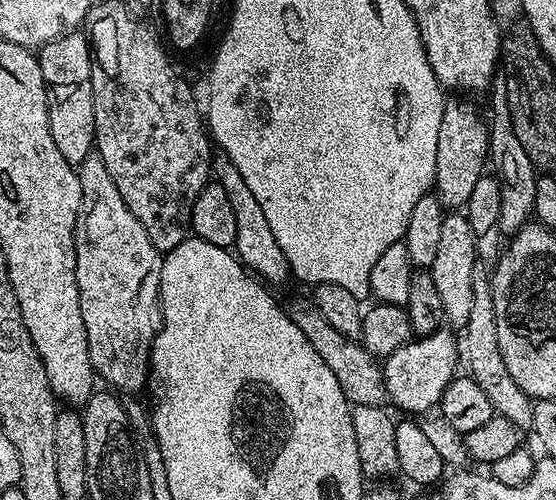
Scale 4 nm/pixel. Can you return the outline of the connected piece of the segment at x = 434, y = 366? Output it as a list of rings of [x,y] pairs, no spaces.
[[[442,327],[429,335],[412,339],[383,362],[382,378],[385,381],[387,400],[408,412],[405,414],[422,415],[433,410],[443,395],[444,387],[456,375],[456,363],[458,364],[460,353],[458,343],[455,334],[453,337],[444,329]]]

